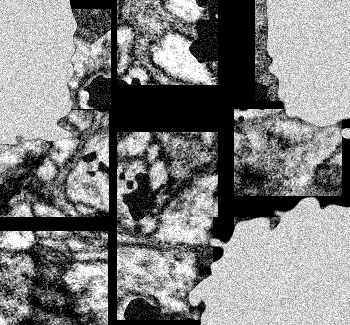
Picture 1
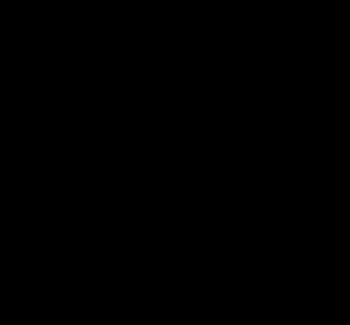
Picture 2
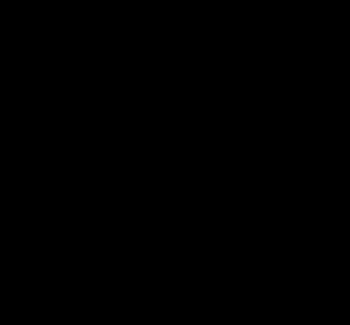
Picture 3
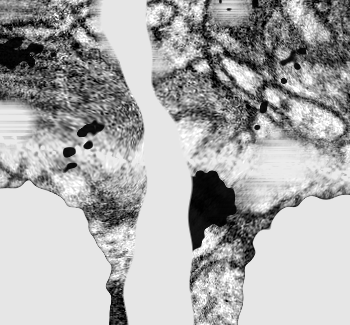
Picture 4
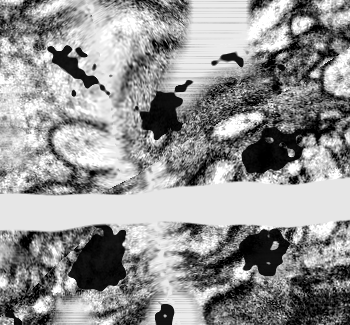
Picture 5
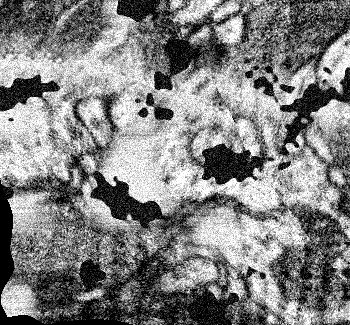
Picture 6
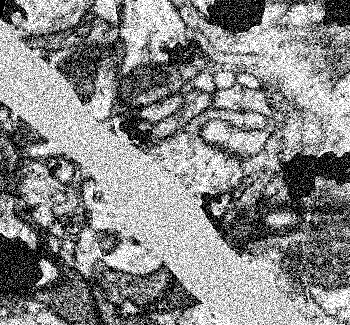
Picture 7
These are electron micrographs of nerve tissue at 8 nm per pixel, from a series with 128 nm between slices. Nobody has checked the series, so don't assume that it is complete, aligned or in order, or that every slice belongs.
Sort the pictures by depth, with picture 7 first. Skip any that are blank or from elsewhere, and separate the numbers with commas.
7, 6, 4, 1, 5

